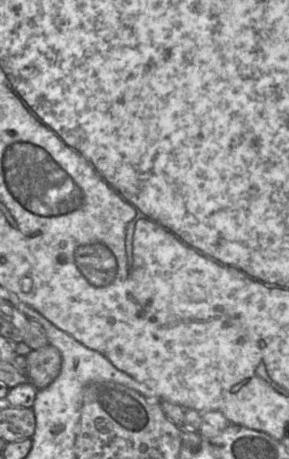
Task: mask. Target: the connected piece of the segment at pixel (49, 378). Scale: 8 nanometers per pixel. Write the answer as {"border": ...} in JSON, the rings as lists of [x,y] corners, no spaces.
{"border":[[[51,344],[31,350],[26,360],[28,382],[38,390],[49,386],[60,373],[62,357],[59,350]]]}

